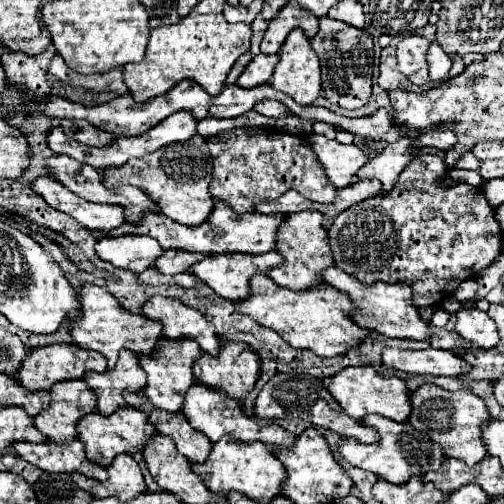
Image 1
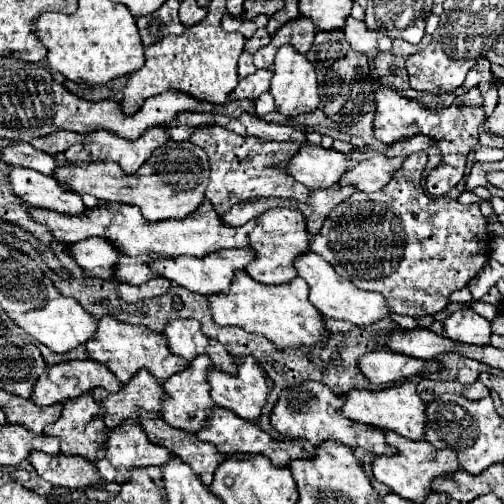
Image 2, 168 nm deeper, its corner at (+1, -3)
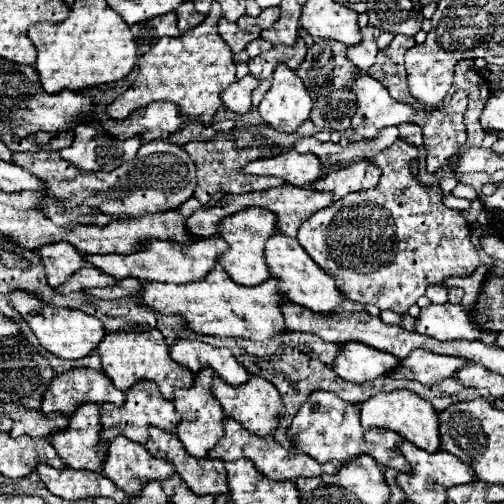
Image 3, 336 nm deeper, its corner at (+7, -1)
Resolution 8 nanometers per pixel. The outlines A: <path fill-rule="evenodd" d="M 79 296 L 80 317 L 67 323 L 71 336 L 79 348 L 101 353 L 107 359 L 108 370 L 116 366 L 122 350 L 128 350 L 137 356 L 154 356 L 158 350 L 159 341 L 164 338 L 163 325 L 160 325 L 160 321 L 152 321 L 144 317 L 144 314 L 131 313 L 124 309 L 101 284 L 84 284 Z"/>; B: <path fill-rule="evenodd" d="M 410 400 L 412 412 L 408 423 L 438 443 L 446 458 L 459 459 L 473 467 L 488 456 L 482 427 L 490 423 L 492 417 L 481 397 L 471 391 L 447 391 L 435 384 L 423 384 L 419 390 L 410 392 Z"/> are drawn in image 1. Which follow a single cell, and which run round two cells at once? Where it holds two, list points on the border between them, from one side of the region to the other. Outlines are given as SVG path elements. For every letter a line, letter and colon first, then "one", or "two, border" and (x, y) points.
A: one
B: one

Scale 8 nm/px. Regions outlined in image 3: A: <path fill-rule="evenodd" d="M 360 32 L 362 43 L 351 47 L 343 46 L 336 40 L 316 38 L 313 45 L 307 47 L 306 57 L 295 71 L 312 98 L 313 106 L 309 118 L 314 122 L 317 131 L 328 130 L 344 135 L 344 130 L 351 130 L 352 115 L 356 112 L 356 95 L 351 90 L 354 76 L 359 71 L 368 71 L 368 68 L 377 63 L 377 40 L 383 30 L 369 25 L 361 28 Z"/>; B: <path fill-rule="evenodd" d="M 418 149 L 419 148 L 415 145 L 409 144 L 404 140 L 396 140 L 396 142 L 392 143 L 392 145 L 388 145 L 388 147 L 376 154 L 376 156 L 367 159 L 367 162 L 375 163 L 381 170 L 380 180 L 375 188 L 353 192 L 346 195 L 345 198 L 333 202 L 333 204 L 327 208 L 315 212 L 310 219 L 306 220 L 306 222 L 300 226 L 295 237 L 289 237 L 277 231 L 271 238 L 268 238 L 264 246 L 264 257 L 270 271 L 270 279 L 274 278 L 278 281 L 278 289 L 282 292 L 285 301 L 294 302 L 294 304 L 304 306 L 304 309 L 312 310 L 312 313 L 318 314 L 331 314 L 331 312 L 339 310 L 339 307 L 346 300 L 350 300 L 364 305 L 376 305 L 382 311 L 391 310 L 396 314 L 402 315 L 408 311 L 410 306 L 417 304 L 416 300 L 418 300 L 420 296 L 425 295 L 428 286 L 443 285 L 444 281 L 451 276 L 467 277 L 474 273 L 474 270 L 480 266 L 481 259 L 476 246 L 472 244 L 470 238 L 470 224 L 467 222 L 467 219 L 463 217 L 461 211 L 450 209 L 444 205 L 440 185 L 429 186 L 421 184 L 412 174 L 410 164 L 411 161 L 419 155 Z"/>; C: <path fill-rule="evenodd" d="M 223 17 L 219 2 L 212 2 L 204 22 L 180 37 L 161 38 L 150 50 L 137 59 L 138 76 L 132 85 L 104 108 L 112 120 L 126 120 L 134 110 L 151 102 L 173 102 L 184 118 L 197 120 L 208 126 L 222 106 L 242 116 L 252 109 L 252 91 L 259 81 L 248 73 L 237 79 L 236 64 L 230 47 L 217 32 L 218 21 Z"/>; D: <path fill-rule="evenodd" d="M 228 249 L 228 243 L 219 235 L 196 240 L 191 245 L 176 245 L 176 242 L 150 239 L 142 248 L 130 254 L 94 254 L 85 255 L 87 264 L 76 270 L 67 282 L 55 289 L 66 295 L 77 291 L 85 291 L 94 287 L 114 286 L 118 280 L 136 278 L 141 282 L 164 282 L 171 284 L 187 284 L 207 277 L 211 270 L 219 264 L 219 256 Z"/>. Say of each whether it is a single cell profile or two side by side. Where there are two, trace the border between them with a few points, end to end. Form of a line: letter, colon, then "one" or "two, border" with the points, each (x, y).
A: two, border (347, 47), (347, 57), (359, 70)
B: two, border (295, 236), (299, 245), (331, 276), (335, 286), (347, 299)
C: two, border (236, 80), (221, 93), (220, 99), (222, 103)
D: two, border (87, 264), (97, 267), (117, 280)

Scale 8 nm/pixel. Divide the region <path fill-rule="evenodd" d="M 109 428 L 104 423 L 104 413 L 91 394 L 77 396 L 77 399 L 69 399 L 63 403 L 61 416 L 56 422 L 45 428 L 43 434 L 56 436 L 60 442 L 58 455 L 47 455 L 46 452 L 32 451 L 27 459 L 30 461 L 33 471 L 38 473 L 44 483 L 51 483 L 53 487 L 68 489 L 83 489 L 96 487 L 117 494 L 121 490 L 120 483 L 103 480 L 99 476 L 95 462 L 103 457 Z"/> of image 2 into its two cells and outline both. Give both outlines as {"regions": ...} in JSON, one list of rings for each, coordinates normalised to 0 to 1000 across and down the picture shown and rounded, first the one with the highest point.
{"regions":[[[[169,782],[153,786],[153,792],[131,794],[119,829],[89,849],[85,861],[117,871],[121,901],[165,905],[165,911],[188,917],[204,907],[214,857],[202,810],[181,782]]],[[[63,895],[54,911],[65,935],[75,938],[87,958],[101,958],[105,966],[135,970],[165,970],[190,966],[232,980],[240,972],[238,958],[204,952],[196,944],[188,921],[165,905],[93,903],[91,897]]]]}

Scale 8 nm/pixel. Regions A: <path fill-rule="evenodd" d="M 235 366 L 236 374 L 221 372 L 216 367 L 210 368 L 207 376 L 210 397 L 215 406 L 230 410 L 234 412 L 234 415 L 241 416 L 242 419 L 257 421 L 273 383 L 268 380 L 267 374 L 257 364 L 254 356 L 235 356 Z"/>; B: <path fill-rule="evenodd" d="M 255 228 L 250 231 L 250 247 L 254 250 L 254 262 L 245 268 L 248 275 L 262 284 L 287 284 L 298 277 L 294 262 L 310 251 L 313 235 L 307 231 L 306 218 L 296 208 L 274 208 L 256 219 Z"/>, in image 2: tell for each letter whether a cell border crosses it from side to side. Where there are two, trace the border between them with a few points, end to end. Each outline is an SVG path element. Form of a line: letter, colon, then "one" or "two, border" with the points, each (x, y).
A: one
B: one

